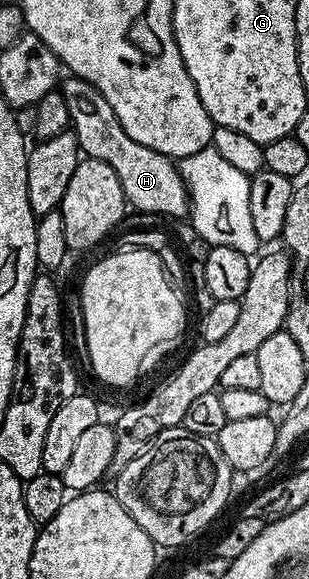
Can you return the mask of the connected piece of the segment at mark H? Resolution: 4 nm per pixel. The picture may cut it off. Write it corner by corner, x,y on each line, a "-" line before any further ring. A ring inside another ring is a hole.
66,77
61,80
60,90
64,101
68,103
70,127
78,142
79,152
85,158
104,161
104,165
112,168
112,173
120,177
120,189
124,189
124,197
131,208
138,211
155,211
158,215
171,215
178,219
190,210
190,192
186,189
175,160
148,149
148,145
140,145
140,141
132,141
128,133
124,133
124,125
116,121
116,113
112,113
112,105
104,101
104,93
100,93
88,81

